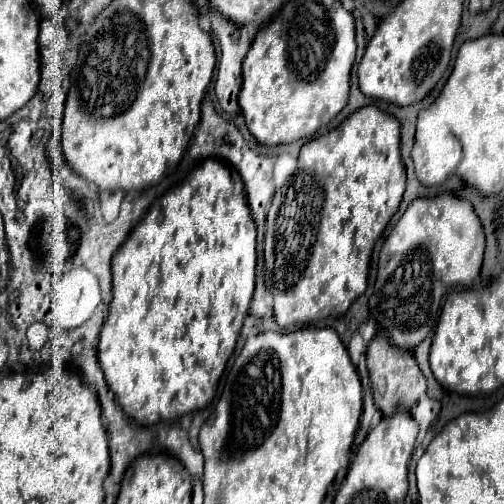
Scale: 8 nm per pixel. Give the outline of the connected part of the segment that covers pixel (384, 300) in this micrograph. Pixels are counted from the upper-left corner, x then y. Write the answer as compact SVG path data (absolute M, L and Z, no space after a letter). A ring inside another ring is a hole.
M443 192L435 198L415 198L407 206L399 222L393 226L391 234L385 238L385 244L381 248L375 292L369 302L371 318L377 320L377 324L389 334L395 346L405 350L415 348L423 338L427 338L433 332L439 320L441 298L445 294L441 292L441 288L445 290L445 286L449 284L471 284L479 276L483 250L485 250L485 234L479 224L479 218L475 216L475 210L467 200L457 198L449 192Z

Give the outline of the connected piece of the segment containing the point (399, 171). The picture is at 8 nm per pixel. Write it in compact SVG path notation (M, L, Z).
M365 106L357 112L353 112L343 124L339 124L335 130L311 140L309 144L305 144L301 148L299 160L297 160L297 172L291 176L291 180L279 188L273 196L273 204L267 212L267 232L265 232L265 286L267 290L273 294L275 300L275 318L277 324L281 328L287 326L311 326L317 320L323 320L327 316L339 314L343 316L347 312L347 308L365 292L367 288L367 274L369 274L369 258L375 246L375 240L381 236L381 232L385 230L389 218L395 214L395 210L399 208L399 202L403 198L405 192L405 166L401 160L401 152L399 152L399 122L381 112L377 106Z

